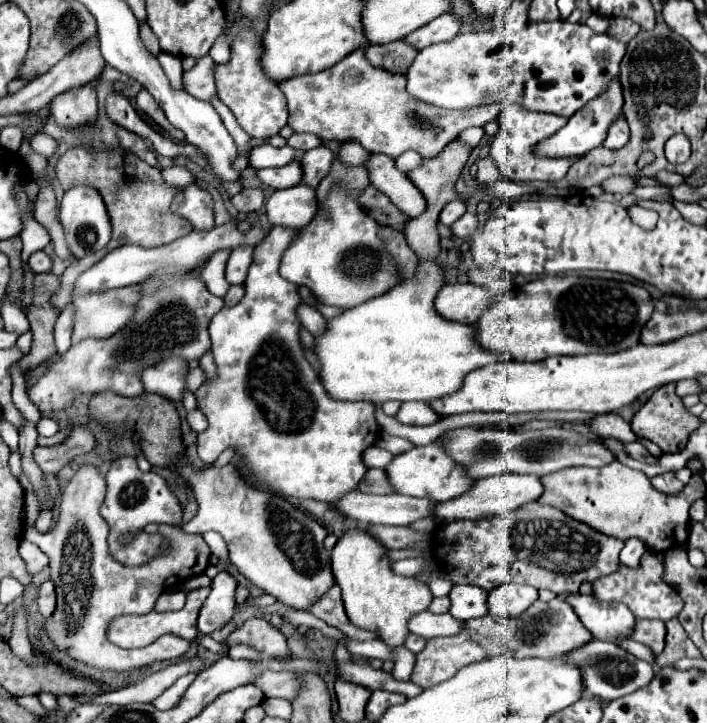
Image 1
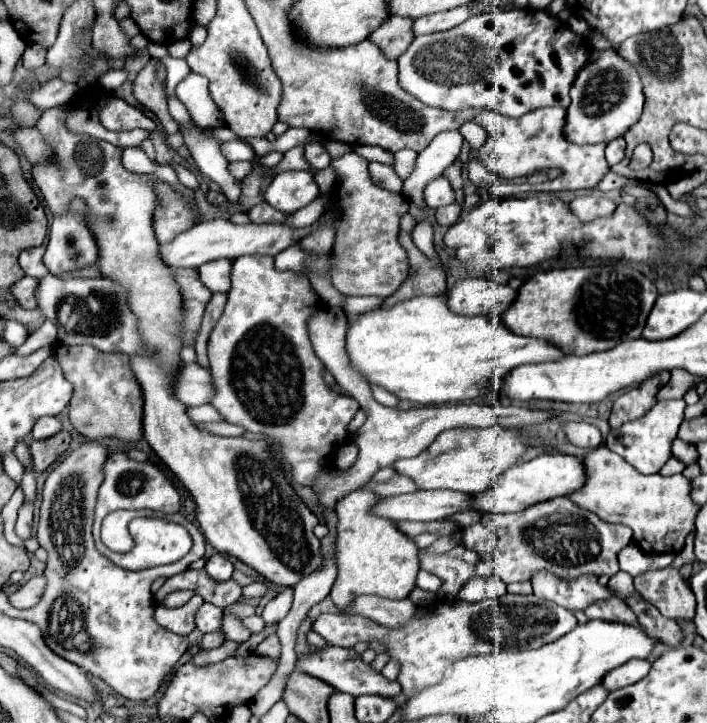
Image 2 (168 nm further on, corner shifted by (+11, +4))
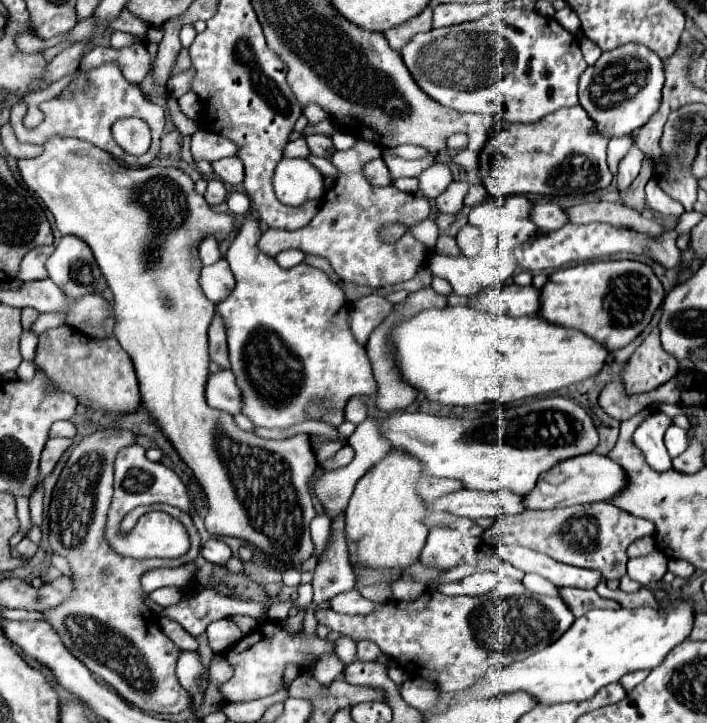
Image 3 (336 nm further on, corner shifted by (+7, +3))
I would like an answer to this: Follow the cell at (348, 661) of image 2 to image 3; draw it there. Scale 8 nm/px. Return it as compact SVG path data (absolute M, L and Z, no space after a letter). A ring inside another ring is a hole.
M359 641L357 643L357 661L361 661L361 663L377 661L379 655L381 655L381 651L375 643L369 643L369 641Z

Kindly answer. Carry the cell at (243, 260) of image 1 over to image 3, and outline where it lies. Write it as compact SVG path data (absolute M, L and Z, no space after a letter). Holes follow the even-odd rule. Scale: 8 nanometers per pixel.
M219 259L217 263L201 269L199 285L207 299L211 299L213 303L221 303L225 297L229 297L233 291L233 283L235 279L225 259Z

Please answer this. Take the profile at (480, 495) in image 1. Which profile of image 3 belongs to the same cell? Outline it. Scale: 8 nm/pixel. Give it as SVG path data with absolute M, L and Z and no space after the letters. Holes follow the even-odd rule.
M587 453L565 459L563 463L557 463L549 471L539 475L535 487L523 495L523 505L527 509L557 509L557 507L585 505L595 501L607 501L623 487L625 487L625 473L615 461L611 461L605 455Z

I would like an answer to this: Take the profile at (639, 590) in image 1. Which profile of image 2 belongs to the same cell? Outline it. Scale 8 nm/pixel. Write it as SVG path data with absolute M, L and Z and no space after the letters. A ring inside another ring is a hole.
M617 572L613 578L609 578L609 586L623 596L639 596L639 592L633 588L633 578L625 572Z

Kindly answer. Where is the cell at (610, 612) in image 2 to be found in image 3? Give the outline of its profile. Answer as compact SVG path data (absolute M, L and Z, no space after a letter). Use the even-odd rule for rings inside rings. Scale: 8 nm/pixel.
M559 589L563 599L569 603L575 617L585 615L591 609L617 609L619 605L611 599L603 599L597 591L585 591L585 589Z

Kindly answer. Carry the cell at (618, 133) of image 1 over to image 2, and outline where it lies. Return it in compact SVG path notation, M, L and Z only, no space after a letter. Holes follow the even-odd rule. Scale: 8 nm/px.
M617 138L617 140L609 142L607 144L607 150L605 150L605 156L607 156L609 166L621 162L625 158L625 140L623 138Z

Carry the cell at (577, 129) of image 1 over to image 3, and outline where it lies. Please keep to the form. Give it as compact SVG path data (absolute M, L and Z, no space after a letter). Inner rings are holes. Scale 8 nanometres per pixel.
M621 45L603 53L595 65L587 67L579 77L579 105L595 121L597 131L607 139L631 135L643 127L661 103L663 61L645 45Z

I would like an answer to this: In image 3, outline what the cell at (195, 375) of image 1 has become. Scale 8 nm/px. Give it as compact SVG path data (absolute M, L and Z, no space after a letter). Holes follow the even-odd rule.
M215 313L213 321L209 325L209 357L221 369L229 369L227 343L225 343L225 327L223 327L223 319L217 313Z

